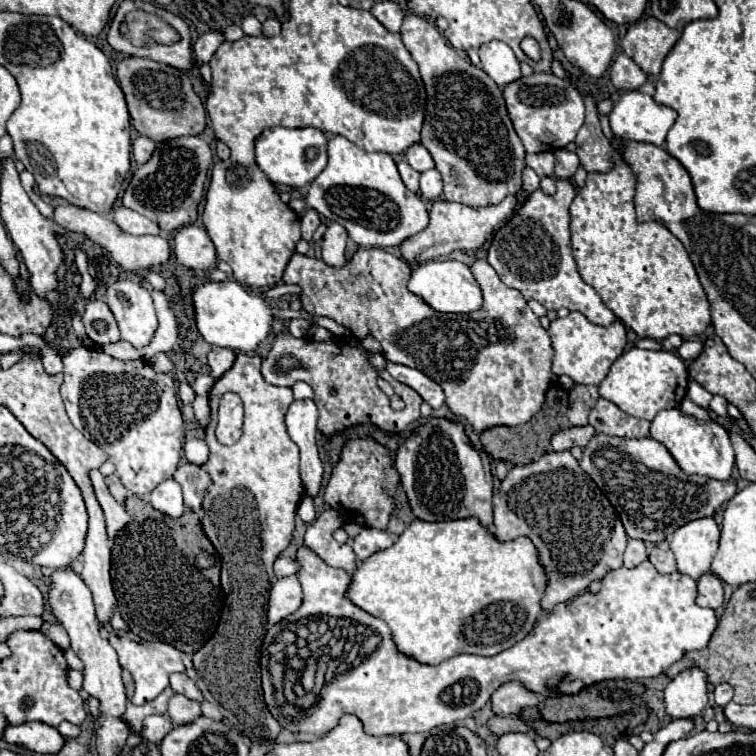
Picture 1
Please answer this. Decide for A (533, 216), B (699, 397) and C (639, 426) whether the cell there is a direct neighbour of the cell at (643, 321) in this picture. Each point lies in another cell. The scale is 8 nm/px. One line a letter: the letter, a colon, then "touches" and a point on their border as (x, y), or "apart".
A: touches (576, 265)
B: apart
C: apart

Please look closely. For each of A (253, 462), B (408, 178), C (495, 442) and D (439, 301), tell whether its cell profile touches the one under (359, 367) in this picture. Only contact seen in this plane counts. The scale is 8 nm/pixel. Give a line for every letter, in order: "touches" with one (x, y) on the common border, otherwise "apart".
A: touches (269, 382)
B: apart
C: apart
D: apart

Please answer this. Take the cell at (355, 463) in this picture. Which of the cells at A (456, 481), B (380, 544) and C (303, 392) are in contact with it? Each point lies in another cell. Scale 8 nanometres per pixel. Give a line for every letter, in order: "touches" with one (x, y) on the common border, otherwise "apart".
A: touches (398, 474)
B: touches (374, 528)
C: apart

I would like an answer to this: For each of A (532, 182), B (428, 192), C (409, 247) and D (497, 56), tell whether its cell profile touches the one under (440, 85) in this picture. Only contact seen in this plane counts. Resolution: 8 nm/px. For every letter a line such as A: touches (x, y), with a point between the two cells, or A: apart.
A: touches (521, 177)
B: touches (441, 179)
C: touches (477, 206)
D: touches (491, 78)

